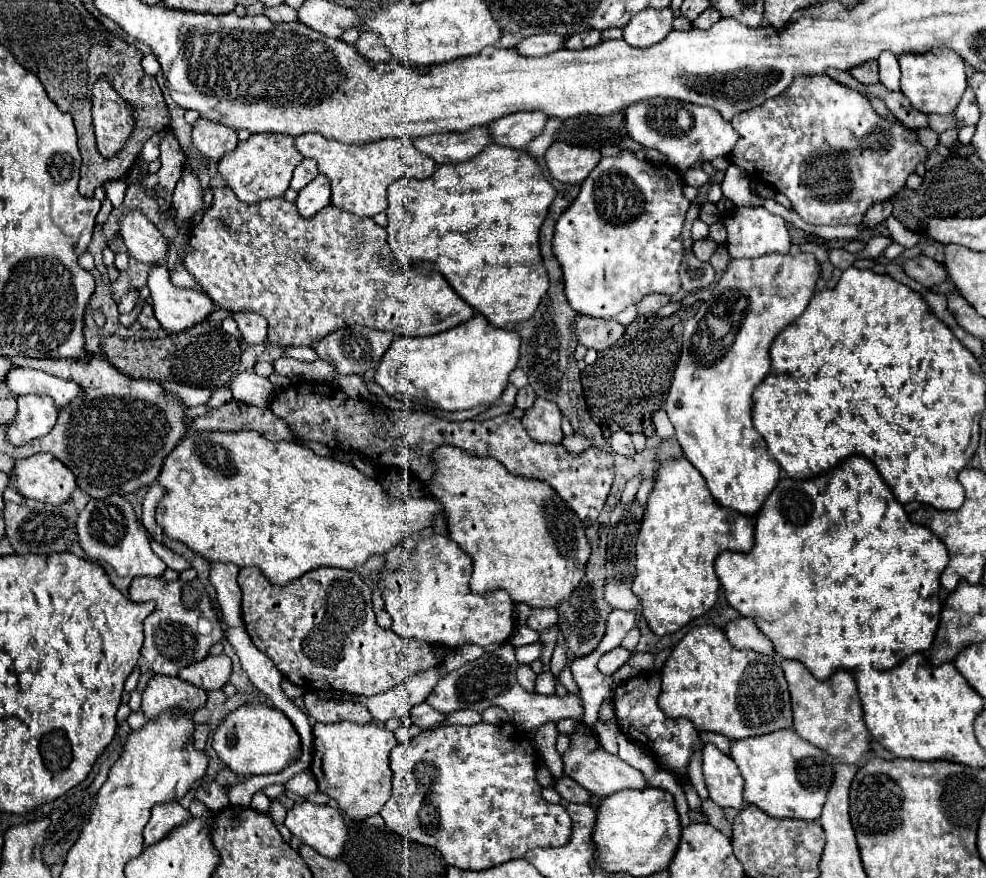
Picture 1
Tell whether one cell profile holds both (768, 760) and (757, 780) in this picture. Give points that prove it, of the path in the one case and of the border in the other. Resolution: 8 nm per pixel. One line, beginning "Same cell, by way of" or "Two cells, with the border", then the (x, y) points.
Same cell, by way of (757, 769)

